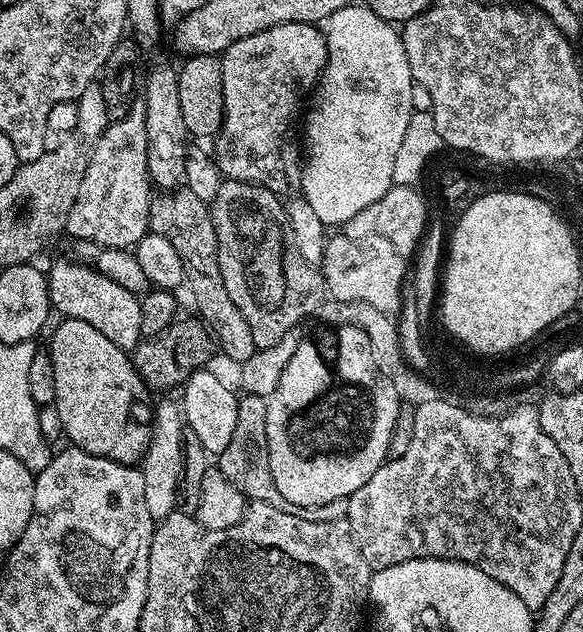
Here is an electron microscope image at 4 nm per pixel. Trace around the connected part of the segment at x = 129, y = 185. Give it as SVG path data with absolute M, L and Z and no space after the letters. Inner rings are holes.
M132 108L124 119L113 121L107 132L98 140L90 156L86 176L82 180L78 200L74 200L74 208L70 208L67 233L69 235L72 233L73 239L92 241L99 247L128 250L140 243L145 234L149 233L148 217L152 211L153 197L154 183L148 176L148 141L144 111L140 108Z

